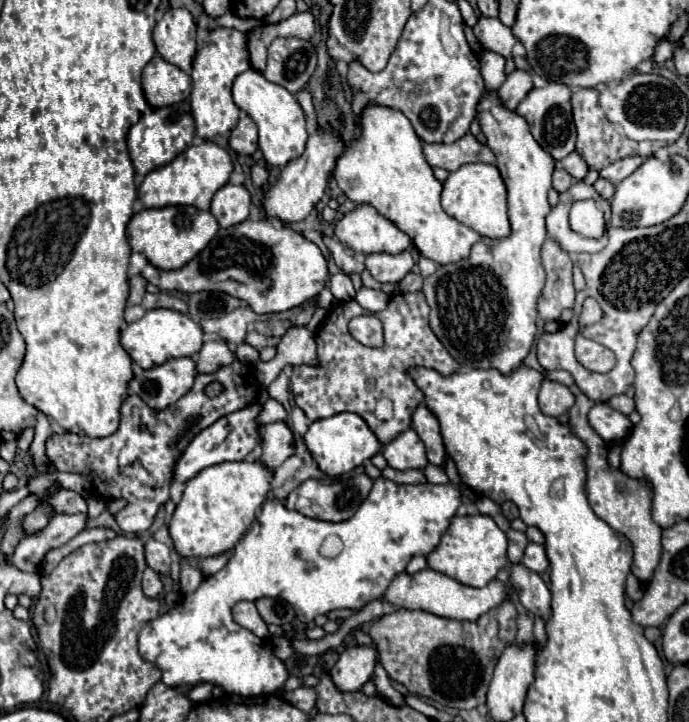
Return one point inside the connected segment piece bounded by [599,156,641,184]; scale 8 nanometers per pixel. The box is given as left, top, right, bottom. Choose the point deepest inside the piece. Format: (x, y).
(616, 172)

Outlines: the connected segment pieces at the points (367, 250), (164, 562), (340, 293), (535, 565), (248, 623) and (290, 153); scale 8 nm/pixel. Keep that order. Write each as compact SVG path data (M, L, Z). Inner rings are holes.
M357 206L337 220L335 236L341 244L359 254L399 254L411 248L411 238L379 216L371 206Z
M151 538L145 544L145 560L147 566L153 568L157 574L169 574L171 568L171 548L163 542L157 542L155 538Z
M343 272L331 276L331 292L339 302L347 302L355 298L355 288L351 286L351 278Z
M529 544L525 548L525 556L523 556L523 564L537 572L537 574L543 574L547 568L549 568L549 560L547 560L547 554L545 554L545 548L539 546L539 544Z
M239 602L235 608L233 608L233 616L235 616L235 622L247 630L251 630L255 636L259 638L269 638L269 630L267 630L267 624L263 622L263 618L259 616L257 608L255 608L255 602Z
M249 68L247 72L235 78L233 100L241 110L245 110L255 120L259 128L259 150L263 152L267 166L283 168L289 160L299 158L305 152L305 144L309 136L305 128L305 114L291 92L279 88L277 84L271 84L261 72Z

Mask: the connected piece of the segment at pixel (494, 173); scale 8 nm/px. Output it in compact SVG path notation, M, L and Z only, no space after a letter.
M483 162L463 164L455 172L451 172L443 182L441 206L449 216L473 228L481 236L505 238L511 232L511 224L507 218L507 190L497 166L493 164L483 164Z

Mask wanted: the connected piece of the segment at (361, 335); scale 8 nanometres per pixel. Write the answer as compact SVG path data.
M373 314L353 318L349 322L349 332L363 346L373 346L373 348L383 346L383 324Z

